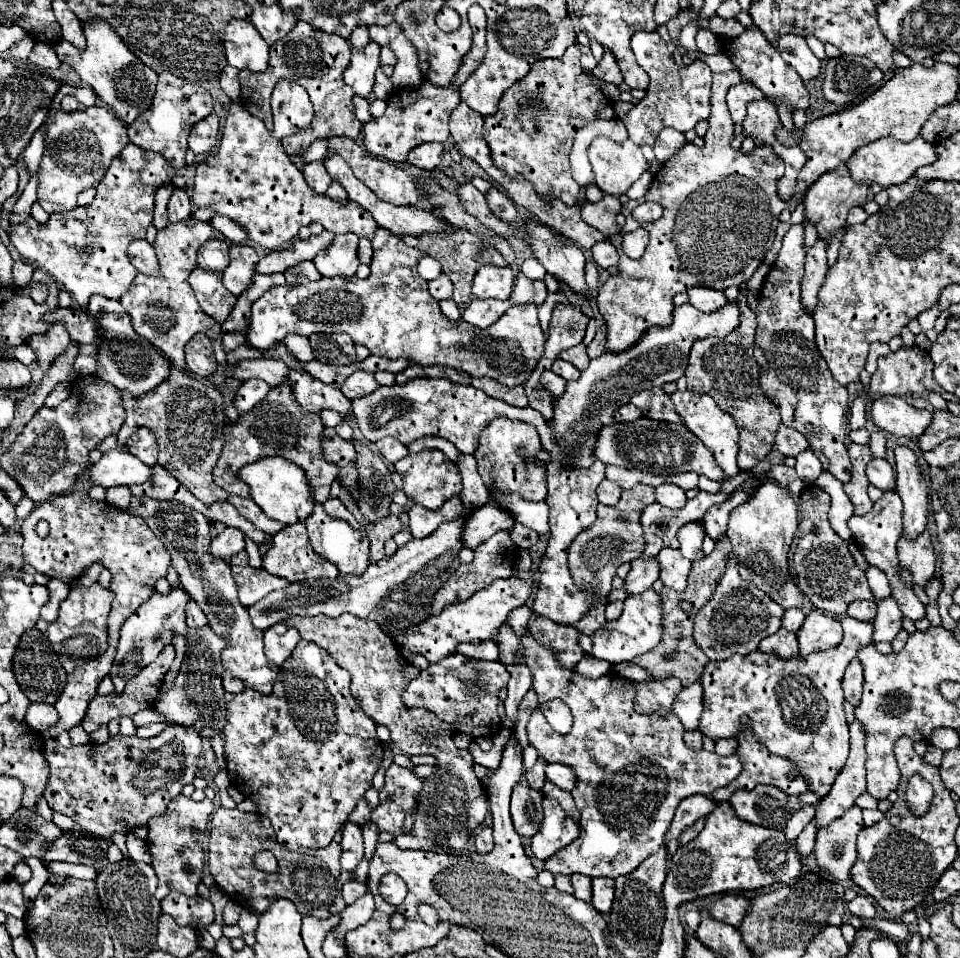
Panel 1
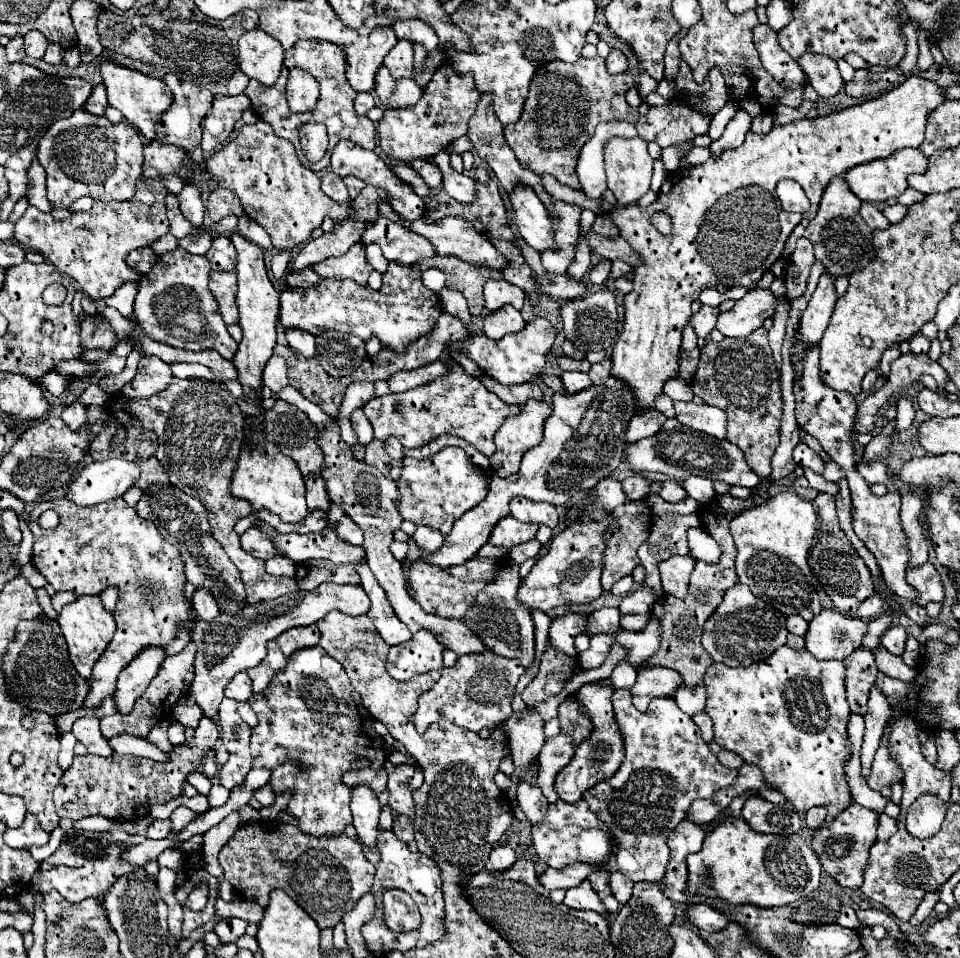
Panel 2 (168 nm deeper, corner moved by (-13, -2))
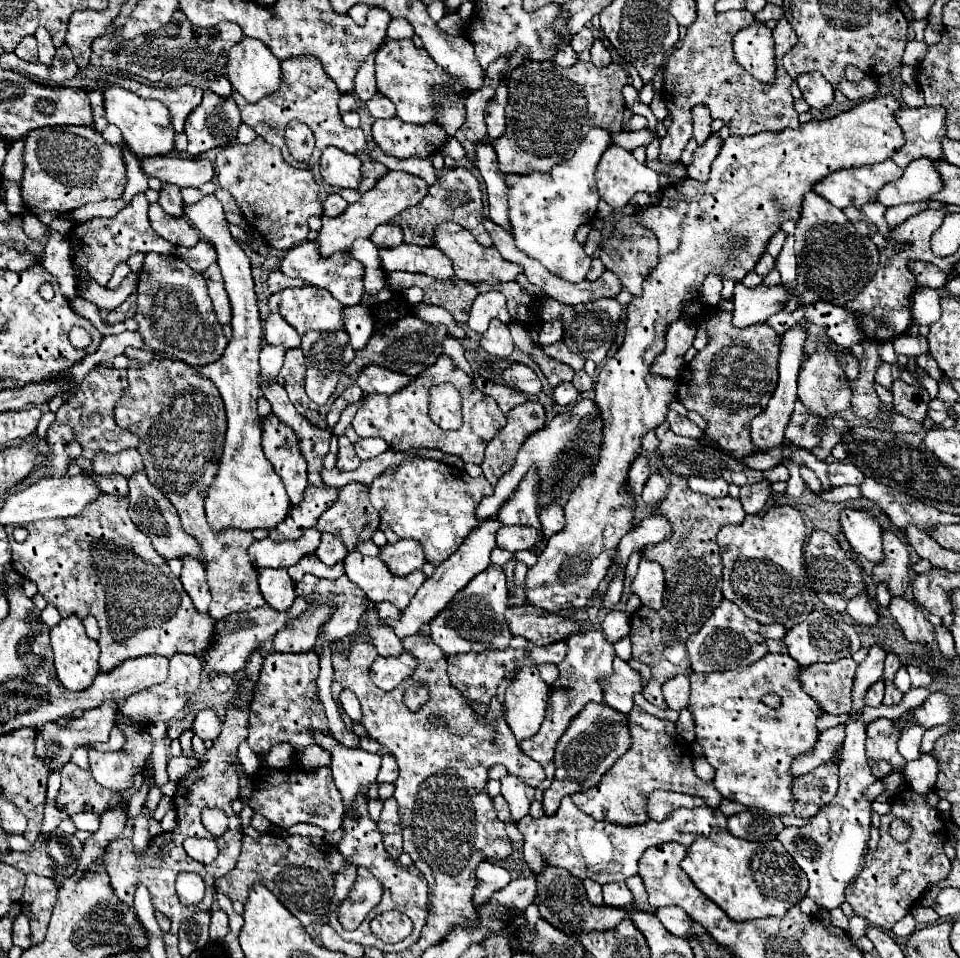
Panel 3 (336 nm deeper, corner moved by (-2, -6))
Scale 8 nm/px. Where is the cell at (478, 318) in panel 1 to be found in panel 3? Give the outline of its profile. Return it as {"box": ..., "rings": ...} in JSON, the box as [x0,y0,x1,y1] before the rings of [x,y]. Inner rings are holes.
{"box":[480,319,514,357],"rings":[[[492,319],[488,331],[480,337],[480,347],[496,357],[508,357],[514,349],[508,325],[500,319]]]}

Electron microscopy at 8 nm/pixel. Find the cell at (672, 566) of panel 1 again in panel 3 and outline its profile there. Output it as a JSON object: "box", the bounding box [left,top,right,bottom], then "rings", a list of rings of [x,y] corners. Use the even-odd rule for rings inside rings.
{"box":[632,559,664,609],"rings":[[[640,559],[638,575],[632,581],[632,591],[638,593],[642,605],[660,609],[664,599],[664,569],[660,567],[660,563]]]}

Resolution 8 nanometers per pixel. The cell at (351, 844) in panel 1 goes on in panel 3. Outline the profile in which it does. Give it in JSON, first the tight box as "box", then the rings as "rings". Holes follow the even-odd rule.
{"box":[316,737,380,819],"rings":[[[316,737],[316,743],[330,751],[330,769],[334,775],[334,783],[342,795],[344,811],[356,819],[356,797],[362,795],[364,799],[368,799],[368,789],[376,781],[380,769],[380,755],[372,755],[364,749],[348,749],[334,737]]]}

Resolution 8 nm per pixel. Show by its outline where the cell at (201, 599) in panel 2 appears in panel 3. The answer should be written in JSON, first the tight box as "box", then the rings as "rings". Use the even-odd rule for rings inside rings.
{"box":[180,557,212,613],"rings":[[[184,557],[182,561],[184,561],[184,569],[182,569],[180,581],[186,593],[190,595],[194,609],[200,613],[208,613],[208,605],[212,597],[206,581],[206,569],[200,565],[200,561],[192,561],[192,557]]]}

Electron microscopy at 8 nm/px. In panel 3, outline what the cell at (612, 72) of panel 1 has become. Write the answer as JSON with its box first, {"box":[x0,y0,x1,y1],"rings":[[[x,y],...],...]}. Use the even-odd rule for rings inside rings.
{"box":[590,39,612,67],"rings":[[[598,39],[594,41],[590,53],[592,53],[592,63],[594,63],[596,67],[604,67],[604,65],[610,65],[610,63],[612,63],[612,57],[610,57],[608,49],[606,49],[604,43],[598,41]]]}

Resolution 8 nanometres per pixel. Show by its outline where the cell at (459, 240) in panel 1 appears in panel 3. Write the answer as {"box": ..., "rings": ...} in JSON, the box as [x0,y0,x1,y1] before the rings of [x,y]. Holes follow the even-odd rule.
{"box":[388,271,478,325],"rings":[[[392,271],[388,275],[388,285],[396,291],[404,291],[412,285],[420,287],[424,291],[424,303],[440,305],[440,307],[448,309],[460,325],[466,325],[466,321],[470,317],[472,301],[478,295],[478,287],[468,281],[462,281],[458,277],[434,279],[424,273]]]}

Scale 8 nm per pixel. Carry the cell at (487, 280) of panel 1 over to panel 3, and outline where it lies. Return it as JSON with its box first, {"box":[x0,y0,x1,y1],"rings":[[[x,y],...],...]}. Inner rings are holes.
{"box":[468,291,510,333],"rings":[[[488,291],[480,293],[474,299],[468,327],[474,329],[476,333],[484,333],[488,329],[490,319],[500,319],[502,323],[510,323],[510,313],[506,309],[506,297],[500,291]]]}

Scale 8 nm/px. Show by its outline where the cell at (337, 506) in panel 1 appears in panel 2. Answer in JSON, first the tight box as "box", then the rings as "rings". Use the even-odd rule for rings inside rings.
{"box":[335,515,363,545],"rings":[[[347,515],[341,517],[341,521],[335,527],[335,533],[341,541],[347,541],[351,545],[363,545],[363,531],[359,529],[359,525],[355,525],[351,519],[347,519]]]}

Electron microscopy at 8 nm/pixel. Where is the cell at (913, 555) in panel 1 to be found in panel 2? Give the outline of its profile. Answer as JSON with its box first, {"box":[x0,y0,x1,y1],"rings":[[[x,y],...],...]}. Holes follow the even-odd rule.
{"box":[907,563,943,607],"rings":[[[925,563],[917,569],[909,569],[907,583],[911,583],[911,587],[917,591],[915,603],[919,607],[925,607],[929,601],[937,601],[937,603],[943,601],[943,585],[939,573],[931,563]]]}

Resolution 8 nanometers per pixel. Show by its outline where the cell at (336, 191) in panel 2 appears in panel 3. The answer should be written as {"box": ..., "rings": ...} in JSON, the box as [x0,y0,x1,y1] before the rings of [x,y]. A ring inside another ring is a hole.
{"box":[324,193,348,217],"rings":[[[330,193],[330,195],[324,199],[324,213],[330,215],[330,217],[338,217],[338,215],[346,209],[346,205],[348,205],[348,203],[346,203],[340,195]]]}

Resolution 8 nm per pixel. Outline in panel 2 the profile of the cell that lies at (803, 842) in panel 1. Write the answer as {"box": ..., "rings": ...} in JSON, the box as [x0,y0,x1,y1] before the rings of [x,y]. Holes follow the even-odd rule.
{"box":[703,645,851,825],"rings":[[[783,645],[771,657],[767,657],[767,661],[759,661],[759,663],[749,665],[749,667],[727,667],[723,663],[711,663],[709,669],[707,669],[707,673],[705,673],[705,679],[703,679],[703,685],[705,685],[705,691],[707,691],[705,711],[709,713],[709,717],[713,721],[715,741],[719,743],[719,747],[733,751],[739,757],[743,757],[745,763],[759,767],[763,771],[765,783],[771,789],[779,791],[787,799],[787,803],[793,805],[793,809],[807,811],[807,809],[811,809],[815,805],[827,805],[829,807],[829,813],[827,813],[824,825],[831,825],[831,821],[847,807],[847,801],[851,799],[851,791],[849,791],[847,777],[845,777],[845,771],[843,771],[845,761],[849,759],[849,753],[851,753],[851,745],[849,745],[849,737],[847,737],[847,721],[849,721],[851,709],[849,709],[847,697],[845,697],[843,675],[845,675],[843,661],[819,661],[819,659],[811,657],[811,653],[807,653],[807,651],[795,651],[795,649],[787,647],[787,645]]]}

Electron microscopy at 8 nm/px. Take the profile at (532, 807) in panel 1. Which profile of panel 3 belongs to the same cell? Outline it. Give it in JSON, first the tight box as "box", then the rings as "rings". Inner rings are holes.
{"box":[502,775,534,821],"rings":[[[508,775],[502,779],[502,795],[504,795],[506,803],[510,805],[512,819],[520,821],[530,811],[530,803],[534,799],[534,787]]]}

